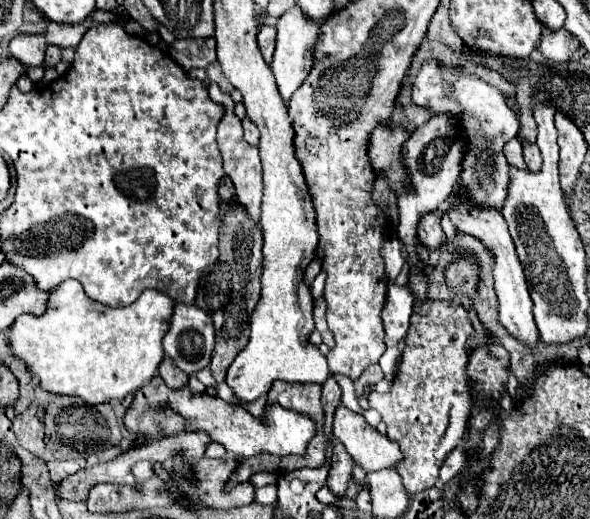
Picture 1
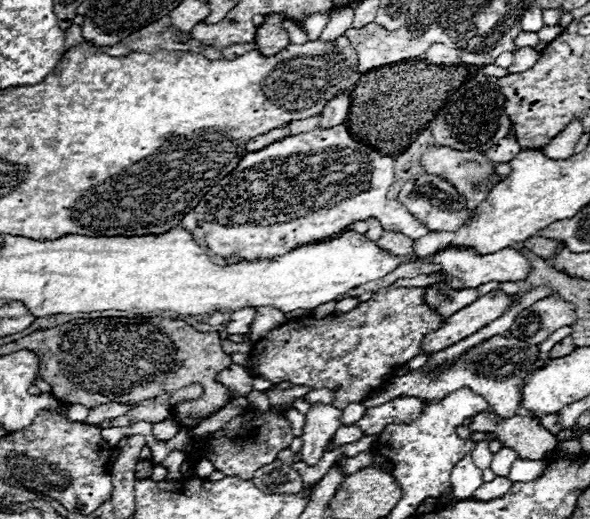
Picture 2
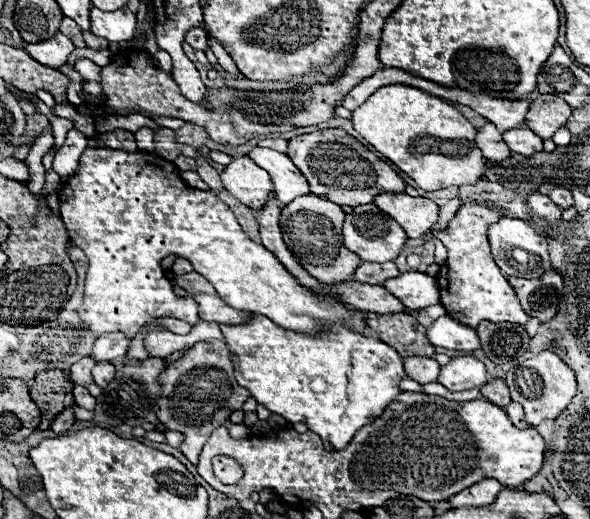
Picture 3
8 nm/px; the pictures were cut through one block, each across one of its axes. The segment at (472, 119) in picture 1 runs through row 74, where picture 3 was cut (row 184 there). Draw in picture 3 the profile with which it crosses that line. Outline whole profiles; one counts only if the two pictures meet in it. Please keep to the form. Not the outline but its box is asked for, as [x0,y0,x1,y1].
[352,84,486,190]

